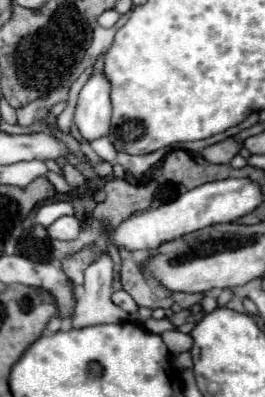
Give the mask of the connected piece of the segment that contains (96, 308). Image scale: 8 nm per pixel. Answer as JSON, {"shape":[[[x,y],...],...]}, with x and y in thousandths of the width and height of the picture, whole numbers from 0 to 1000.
{"shape":[[[377,637],[317,683],[317,718],[287,753],[272,824],[309,829],[377,814],[468,814],[483,788],[415,758],[423,733],[423,657],[408,637]]]}

